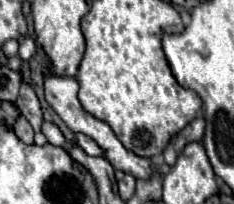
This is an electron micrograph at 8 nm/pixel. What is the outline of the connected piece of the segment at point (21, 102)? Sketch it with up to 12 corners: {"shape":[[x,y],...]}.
{"shape":[[22,82],[16,106],[34,128],[34,142],[46,144],[40,132],[42,110],[28,82]]}

